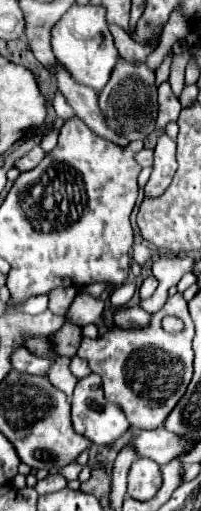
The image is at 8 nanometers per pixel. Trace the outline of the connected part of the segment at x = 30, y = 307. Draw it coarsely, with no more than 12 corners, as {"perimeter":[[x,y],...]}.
{"perimeter":[[47,295],[29,297],[17,305],[21,313],[43,313],[47,309]]}

